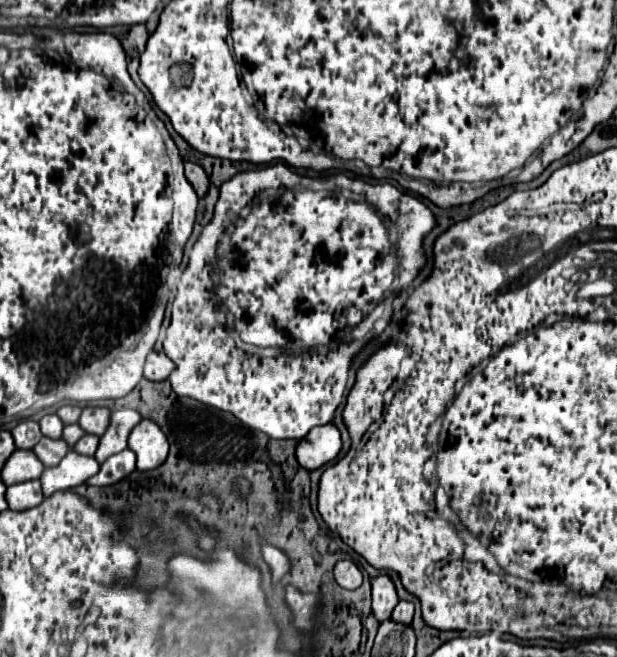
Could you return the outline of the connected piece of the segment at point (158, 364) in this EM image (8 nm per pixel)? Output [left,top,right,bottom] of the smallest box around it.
[145,352,175,382]

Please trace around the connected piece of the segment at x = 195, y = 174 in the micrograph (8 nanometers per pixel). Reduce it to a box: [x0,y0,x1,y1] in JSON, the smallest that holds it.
[185,162,209,196]

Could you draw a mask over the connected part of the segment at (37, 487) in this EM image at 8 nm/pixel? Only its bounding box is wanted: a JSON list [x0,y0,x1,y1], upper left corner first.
[7,480,43,510]

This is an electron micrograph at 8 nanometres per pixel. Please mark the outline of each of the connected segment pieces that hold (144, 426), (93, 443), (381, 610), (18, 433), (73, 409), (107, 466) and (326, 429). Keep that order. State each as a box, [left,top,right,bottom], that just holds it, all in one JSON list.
[[129,420,169,470],[73,434,99,456],[371,574,399,622],[13,420,41,450],[57,404,81,424],[87,448,135,486],[297,424,343,472]]

